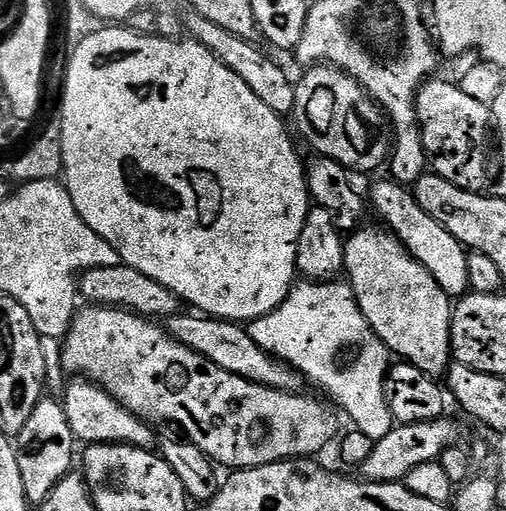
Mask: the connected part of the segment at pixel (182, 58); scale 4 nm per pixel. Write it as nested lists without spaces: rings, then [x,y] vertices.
[[[103,27],[96,34],[90,35],[88,39],[83,39],[82,43],[70,53],[68,58],[70,59],[68,61],[68,78],[64,81],[64,102],[60,105],[60,118],[58,118],[60,138],[62,139],[62,155],[64,156],[62,181],[63,184],[68,186],[68,194],[70,199],[74,199],[74,207],[78,207],[78,215],[82,215],[82,219],[86,219],[86,227],[90,227],[90,231],[98,231],[98,235],[102,235],[102,239],[106,239],[106,243],[110,243],[110,247],[114,247],[114,251],[118,251],[123,264],[142,271],[142,275],[150,275],[150,279],[154,279],[158,283],[162,283],[162,287],[174,291],[181,302],[188,304],[189,301],[193,305],[189,306],[201,314],[209,317],[219,317],[222,321],[247,323],[257,321],[259,317],[264,317],[266,314],[276,310],[287,299],[288,293],[292,290],[292,286],[297,280],[298,237],[302,235],[302,225],[306,223],[306,215],[310,208],[306,161],[303,156],[300,158],[300,153],[296,150],[296,145],[292,142],[292,137],[288,134],[287,127],[284,126],[285,118],[279,113],[270,111],[270,107],[266,107],[266,103],[262,103],[262,99],[258,99],[258,95],[254,95],[254,91],[250,91],[250,87],[246,87],[243,79],[238,75],[234,75],[234,71],[230,71],[230,67],[226,67],[221,63],[205,45],[200,45],[191,39],[171,41],[165,37],[135,33],[125,27]]]

